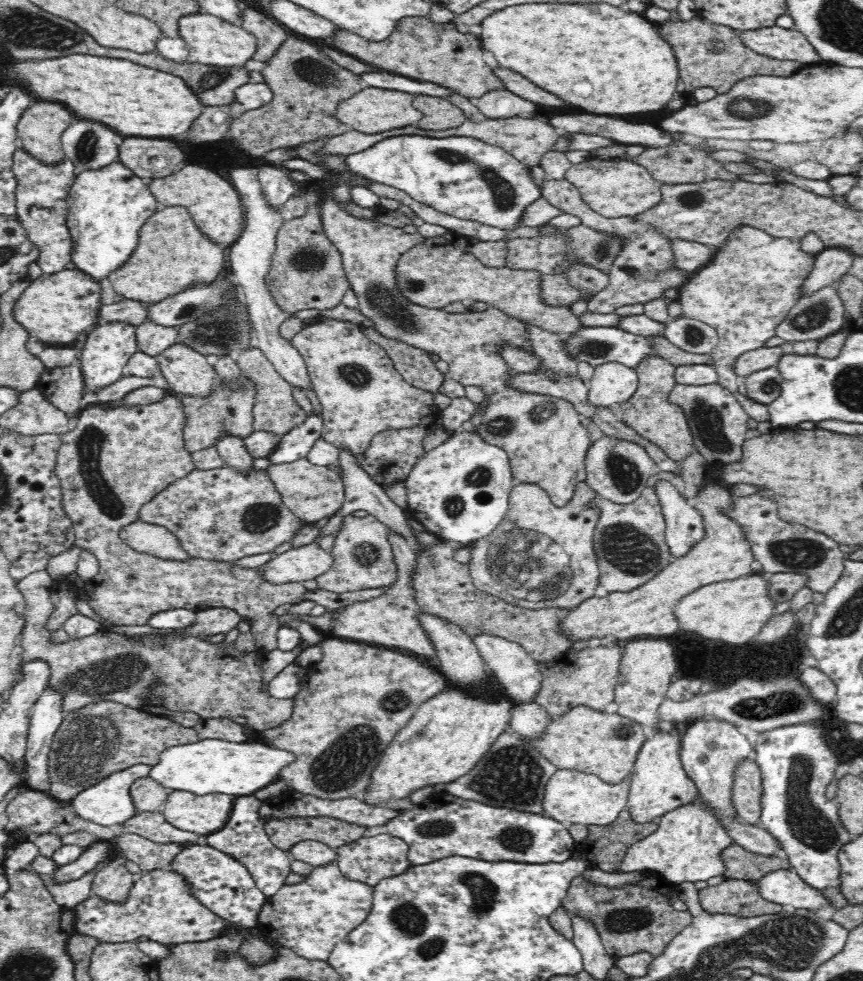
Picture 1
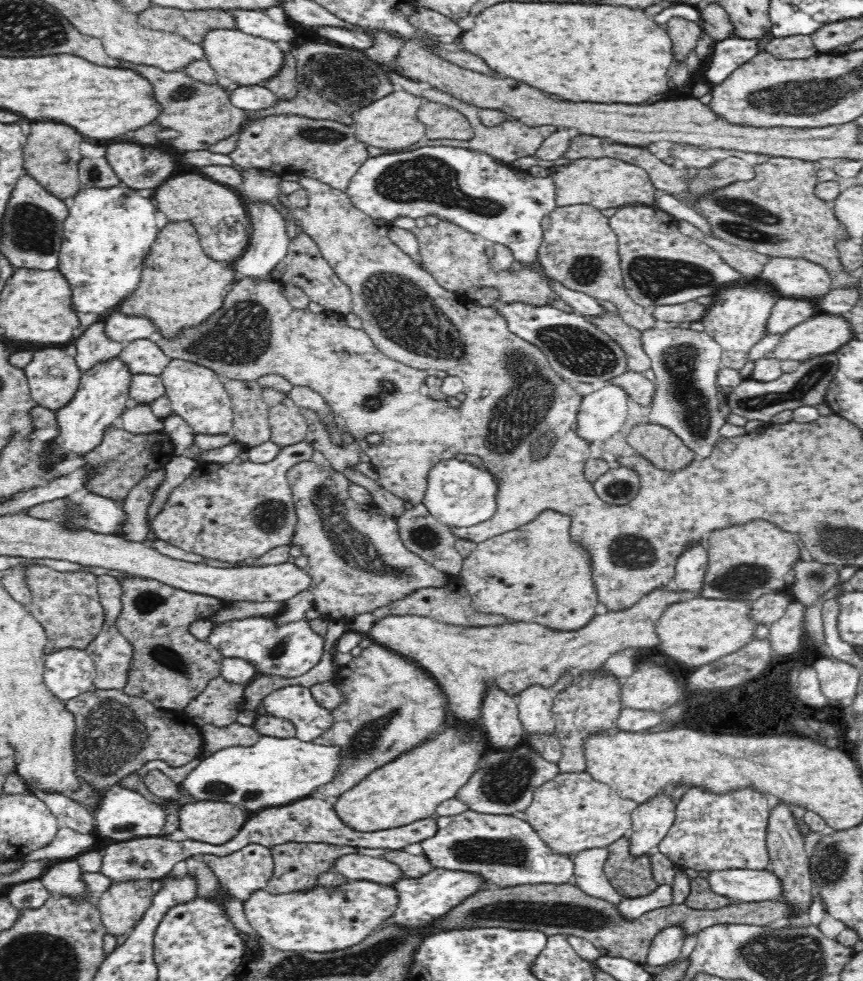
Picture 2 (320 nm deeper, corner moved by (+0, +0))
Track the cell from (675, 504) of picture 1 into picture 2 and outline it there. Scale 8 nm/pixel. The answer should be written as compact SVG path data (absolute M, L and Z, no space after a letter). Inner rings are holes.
M696 543L684 550L675 566L673 586L682 591L692 592L701 596L704 586L704 577L708 568L708 552L706 544Z

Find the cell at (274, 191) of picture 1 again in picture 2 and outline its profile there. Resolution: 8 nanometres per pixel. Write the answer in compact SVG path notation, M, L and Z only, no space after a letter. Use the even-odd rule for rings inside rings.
M254 203L248 207L249 222L252 225L250 240L244 254L232 262L232 266L239 278L248 278L251 282L268 284L273 280L273 268L286 256L290 244L290 238L286 234L286 221L276 211L274 205L268 203Z

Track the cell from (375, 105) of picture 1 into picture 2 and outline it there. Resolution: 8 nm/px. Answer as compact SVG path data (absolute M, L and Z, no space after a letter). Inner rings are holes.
M403 89L387 94L384 98L351 114L356 139L367 146L381 148L387 152L400 152L403 148L416 144L425 135L425 124L416 118L423 104L422 97L412 95Z

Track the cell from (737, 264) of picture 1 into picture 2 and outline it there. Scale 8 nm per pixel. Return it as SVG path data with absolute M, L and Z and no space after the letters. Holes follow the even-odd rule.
M758 279L750 286L732 286L720 290L715 297L716 302L702 318L705 332L722 348L722 366L740 370L746 364L746 357L752 346L765 337L766 324L780 295L770 285Z

